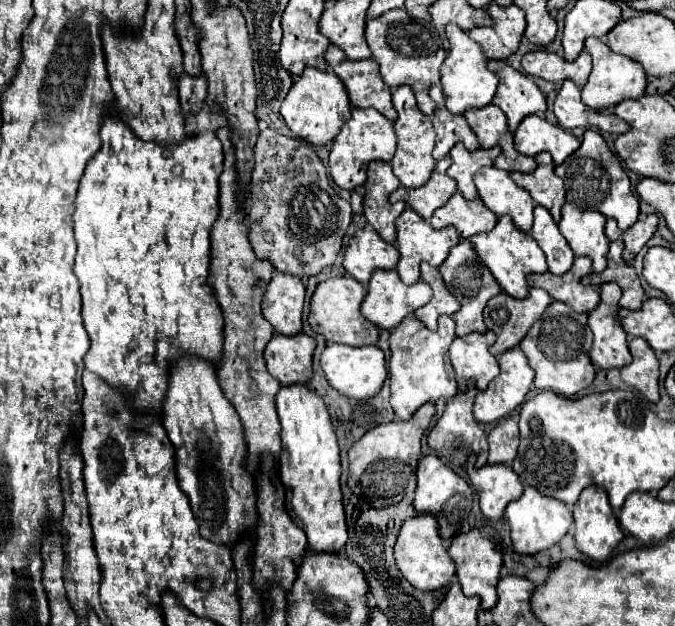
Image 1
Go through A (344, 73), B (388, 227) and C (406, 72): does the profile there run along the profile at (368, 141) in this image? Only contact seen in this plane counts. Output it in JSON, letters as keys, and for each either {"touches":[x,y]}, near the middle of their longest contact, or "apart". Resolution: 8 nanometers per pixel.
{"A":{"touches":[375,110]},"B":{"touches":[369,163]},"C":"apart"}

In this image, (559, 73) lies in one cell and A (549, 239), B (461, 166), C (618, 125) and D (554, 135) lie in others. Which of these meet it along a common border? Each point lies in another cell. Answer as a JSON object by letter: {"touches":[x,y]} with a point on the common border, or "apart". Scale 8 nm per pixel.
{"A":"apart","B":"apart","C":{"touches":[573,82]},"D":"apart"}

